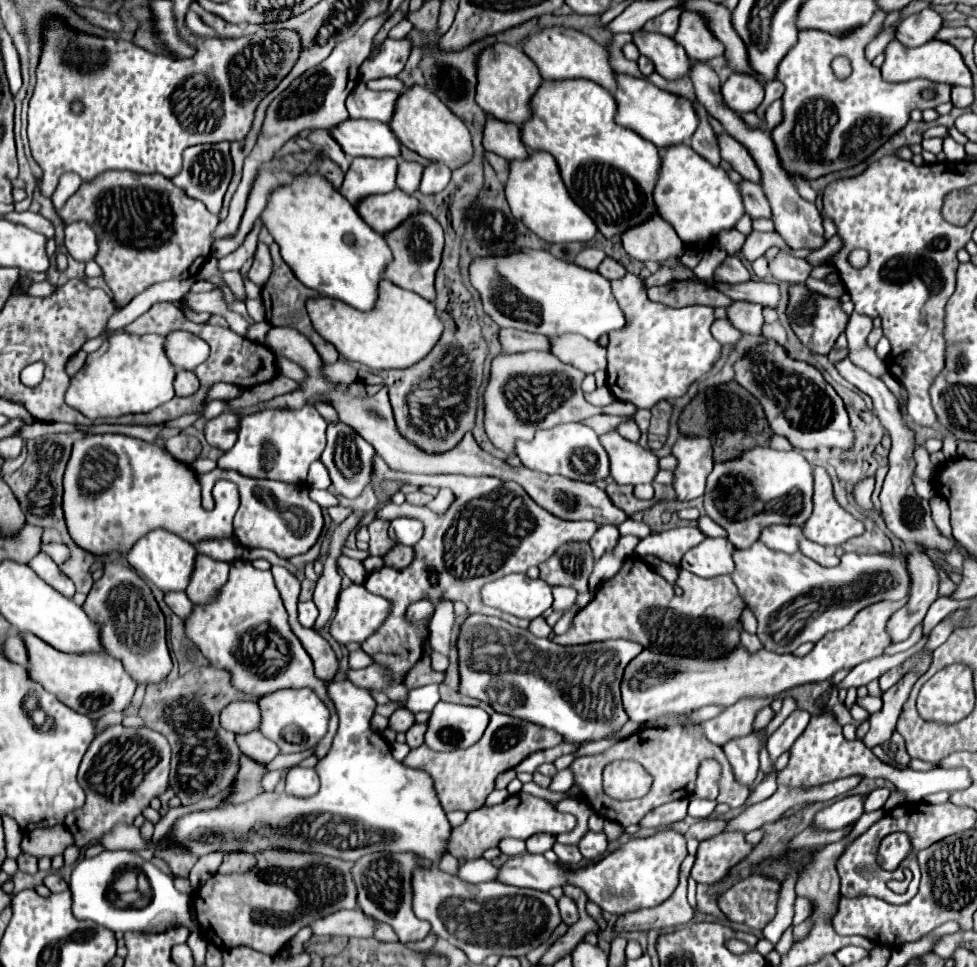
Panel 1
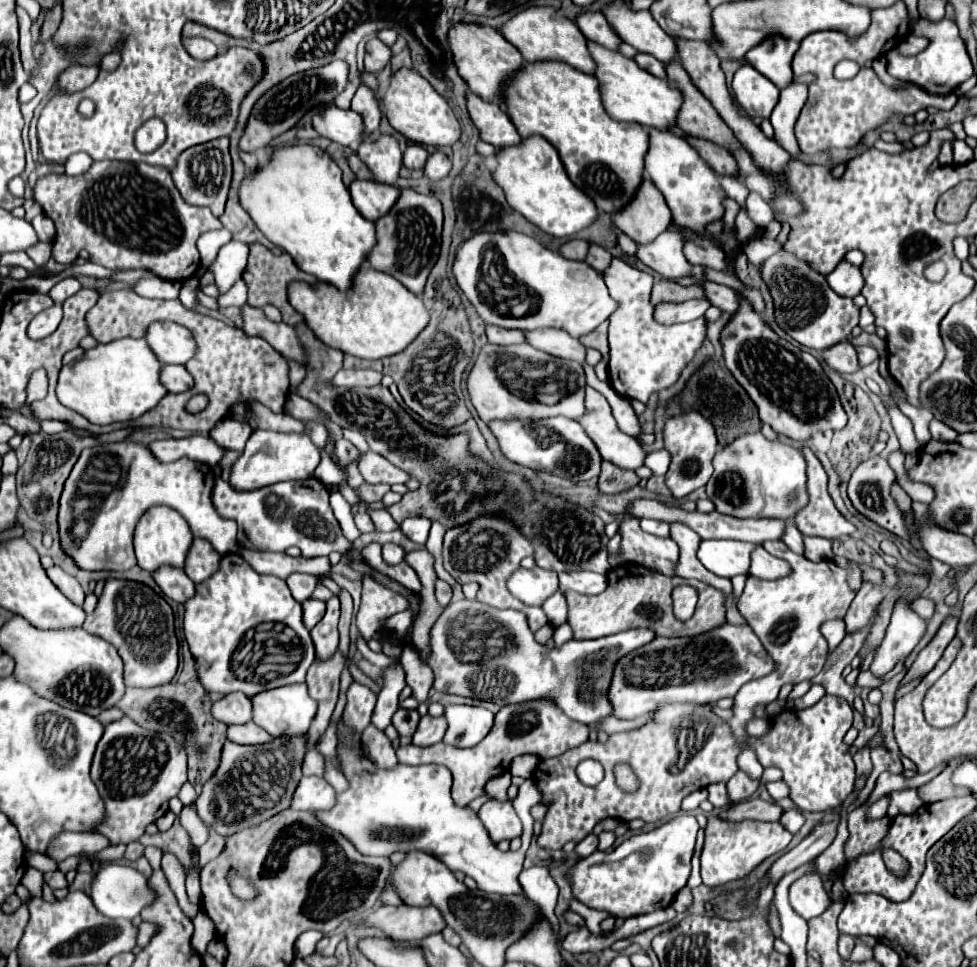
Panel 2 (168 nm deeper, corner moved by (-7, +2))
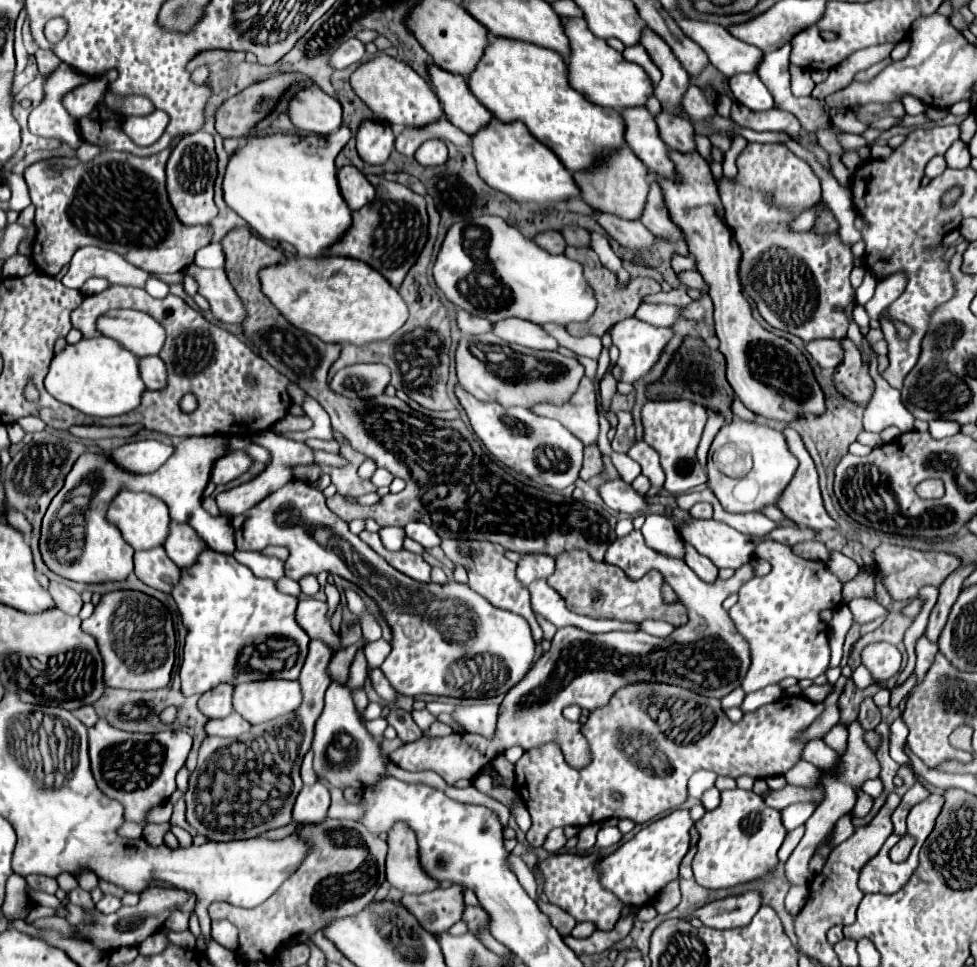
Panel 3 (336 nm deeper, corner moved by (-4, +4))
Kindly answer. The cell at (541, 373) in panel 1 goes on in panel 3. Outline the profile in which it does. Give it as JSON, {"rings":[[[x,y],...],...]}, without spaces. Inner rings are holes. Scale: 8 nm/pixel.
{"rings":[[[484,334],[460,338],[456,348],[456,374],[460,386],[480,402],[498,402],[506,408],[532,408],[536,404],[566,404],[578,390],[584,366],[558,352],[530,350],[518,344],[508,344],[494,334]]]}

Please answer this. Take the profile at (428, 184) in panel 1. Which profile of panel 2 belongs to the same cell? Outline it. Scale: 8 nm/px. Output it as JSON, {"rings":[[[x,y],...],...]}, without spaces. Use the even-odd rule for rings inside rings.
{"rings":[[[433,152],[425,164],[425,176],[431,180],[441,180],[449,174],[451,160],[443,152]]]}

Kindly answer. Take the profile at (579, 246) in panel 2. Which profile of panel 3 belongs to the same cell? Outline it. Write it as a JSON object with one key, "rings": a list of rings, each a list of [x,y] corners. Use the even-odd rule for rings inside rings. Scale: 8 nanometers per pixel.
{"rings":[[[548,230],[548,232],[544,232],[544,234],[538,234],[538,236],[534,238],[534,242],[536,242],[538,246],[542,246],[544,250],[552,252],[552,254],[564,254],[564,250],[566,250],[566,240],[564,240],[564,236],[562,236],[560,232]]]}

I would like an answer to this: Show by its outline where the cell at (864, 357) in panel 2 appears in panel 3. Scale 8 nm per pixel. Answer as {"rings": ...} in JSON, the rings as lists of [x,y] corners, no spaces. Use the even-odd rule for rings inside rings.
{"rings":[[[844,338],[842,344],[844,344],[844,362],[836,368],[834,380],[840,388],[840,392],[844,392],[844,396],[848,396],[850,400],[856,400],[860,404],[868,404],[868,400],[872,398],[872,392],[874,392],[874,382],[868,374],[868,368],[864,364],[858,348],[854,346],[854,342]]]}

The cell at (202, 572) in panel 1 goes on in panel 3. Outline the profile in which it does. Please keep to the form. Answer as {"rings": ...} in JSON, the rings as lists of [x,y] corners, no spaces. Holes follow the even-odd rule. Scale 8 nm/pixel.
{"rings":[[[172,522],[172,532],[164,542],[164,550],[178,564],[178,568],[190,568],[198,562],[198,556],[208,550],[208,546],[190,526]]]}

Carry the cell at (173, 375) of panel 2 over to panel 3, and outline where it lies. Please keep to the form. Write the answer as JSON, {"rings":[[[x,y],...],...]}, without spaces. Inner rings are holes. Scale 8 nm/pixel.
{"rings":[[[158,356],[140,358],[140,376],[142,376],[148,390],[162,390],[168,384],[166,364]]]}

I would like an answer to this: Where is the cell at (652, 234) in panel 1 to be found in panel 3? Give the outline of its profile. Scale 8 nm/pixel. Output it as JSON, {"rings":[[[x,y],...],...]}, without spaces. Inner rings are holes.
{"rings":[[[626,148],[604,168],[604,172],[596,172],[596,176],[574,176],[576,184],[580,184],[580,190],[584,192],[582,200],[588,202],[598,212],[608,212],[612,216],[618,216],[622,220],[640,220],[646,208],[646,198],[650,190],[650,174],[642,160],[636,158],[636,154]]]}

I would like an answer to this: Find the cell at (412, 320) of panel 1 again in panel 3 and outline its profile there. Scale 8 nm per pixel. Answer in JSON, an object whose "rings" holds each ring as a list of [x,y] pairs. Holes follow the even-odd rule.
{"rings":[[[326,256],[324,260],[290,258],[276,268],[264,268],[264,272],[260,272],[260,282],[264,294],[272,300],[272,304],[276,304],[276,308],[280,308],[280,312],[284,312],[284,318],[288,318],[296,328],[318,336],[320,340],[330,344],[364,346],[378,340],[386,340],[408,320],[408,306],[400,292],[392,288],[392,284],[380,272],[360,260],[340,256]]]}

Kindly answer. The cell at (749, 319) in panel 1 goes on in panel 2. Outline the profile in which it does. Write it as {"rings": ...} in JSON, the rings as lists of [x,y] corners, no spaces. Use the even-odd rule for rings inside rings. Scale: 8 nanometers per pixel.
{"rings":[[[703,282],[703,292],[707,294],[707,300],[717,306],[719,310],[727,312],[727,314],[733,314],[737,312],[737,306],[739,306],[739,296],[733,288],[727,288],[727,286],[721,286],[721,284],[715,284],[715,282]]]}

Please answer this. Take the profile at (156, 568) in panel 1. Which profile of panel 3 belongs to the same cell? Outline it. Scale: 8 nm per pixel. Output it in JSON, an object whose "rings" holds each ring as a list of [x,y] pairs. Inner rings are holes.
{"rings":[[[122,492],[120,496],[116,496],[116,502],[112,502],[108,508],[108,520],[120,528],[124,540],[134,550],[150,550],[164,546],[172,522],[168,514],[168,506],[160,498],[144,492]]]}

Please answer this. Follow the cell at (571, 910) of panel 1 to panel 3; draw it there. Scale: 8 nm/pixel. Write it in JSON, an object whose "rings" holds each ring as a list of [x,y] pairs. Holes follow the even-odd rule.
{"rings":[[[536,900],[536,902],[538,902],[538,908],[540,908],[544,914],[550,916],[552,926],[554,926],[562,936],[568,936],[568,934],[572,932],[572,928],[576,926],[576,920],[574,920],[568,912],[564,912],[562,908],[558,908],[556,904],[550,904],[550,902],[540,902],[540,900]]]}

